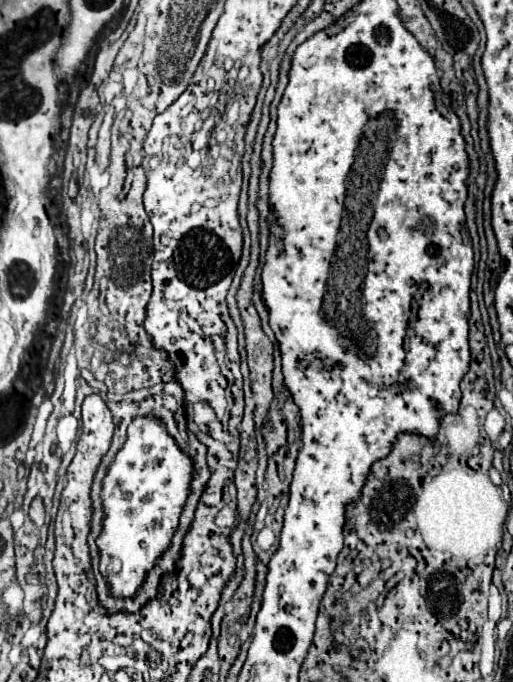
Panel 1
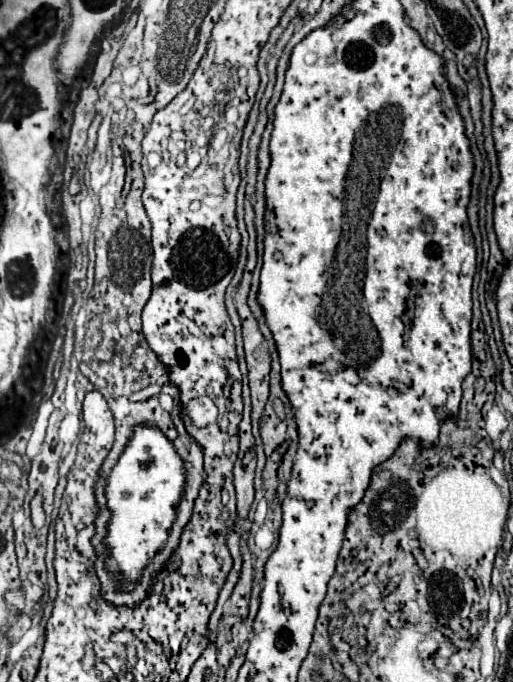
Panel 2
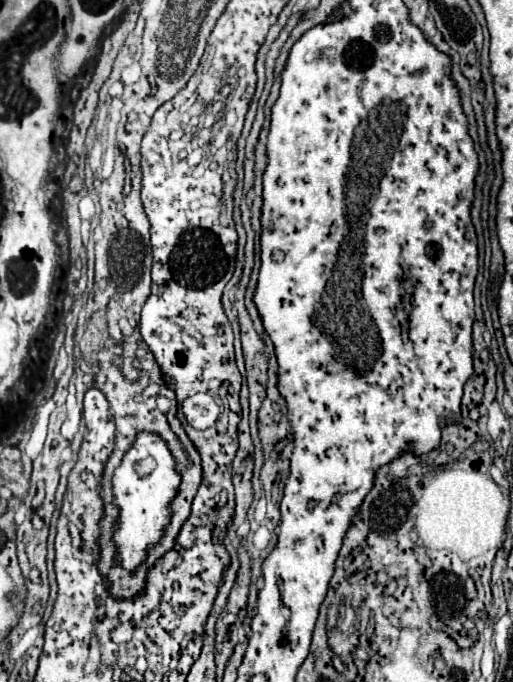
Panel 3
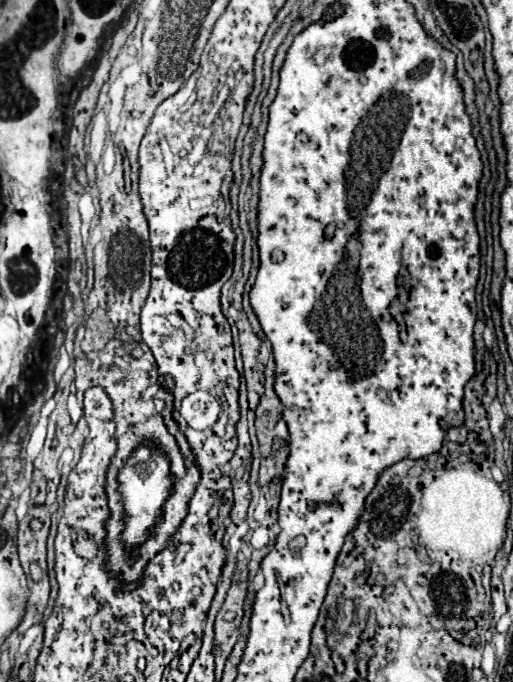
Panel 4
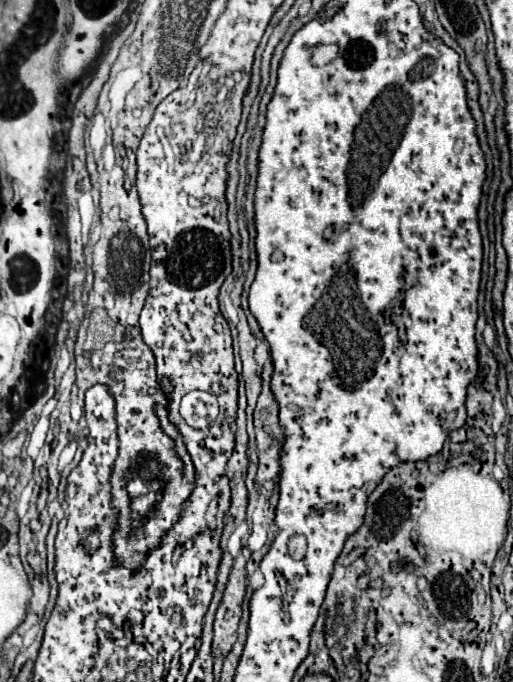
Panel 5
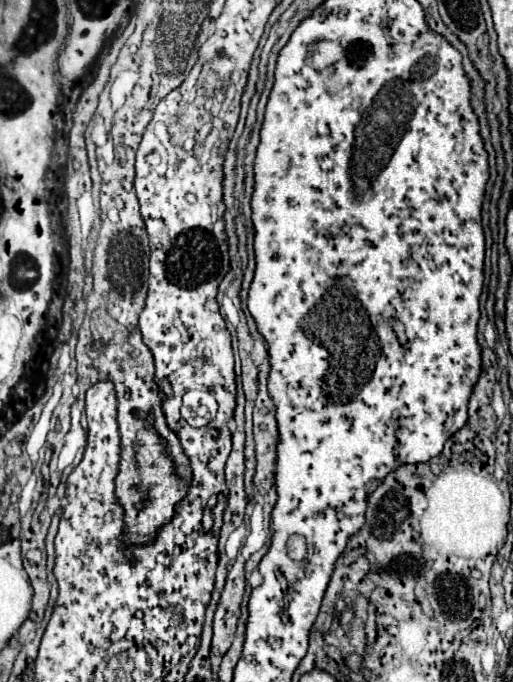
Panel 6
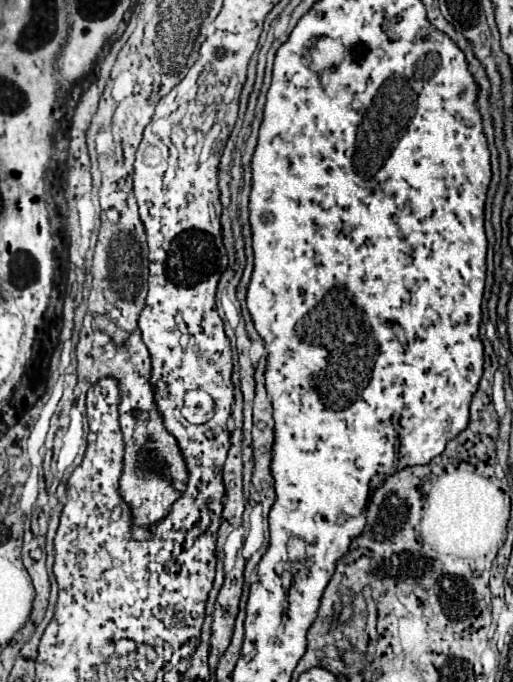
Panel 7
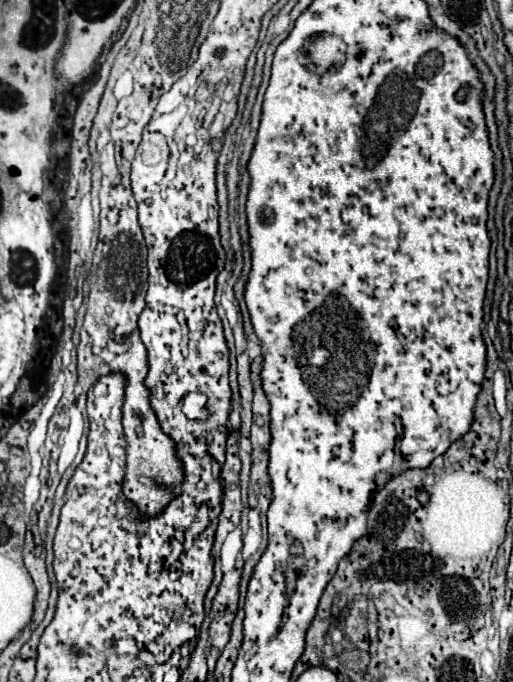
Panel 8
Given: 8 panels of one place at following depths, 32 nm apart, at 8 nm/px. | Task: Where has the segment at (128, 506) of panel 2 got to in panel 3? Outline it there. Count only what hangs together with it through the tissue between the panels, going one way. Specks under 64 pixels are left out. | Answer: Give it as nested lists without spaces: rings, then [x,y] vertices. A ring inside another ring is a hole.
[[[138,434],[134,446],[124,454],[122,464],[114,472],[114,504],[120,508],[114,540],[118,544],[120,564],[134,570],[146,556],[146,548],[158,544],[162,528],[168,524],[168,504],[178,492],[180,474],[174,470],[174,458],[166,442],[152,434]]]

